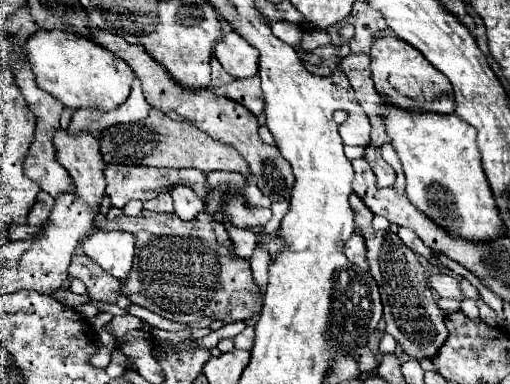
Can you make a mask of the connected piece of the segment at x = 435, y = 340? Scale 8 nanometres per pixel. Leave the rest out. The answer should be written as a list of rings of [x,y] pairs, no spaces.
[[[350,196],[350,206],[354,210],[354,222],[358,232],[364,238],[366,244],[366,258],[370,264],[370,274],[374,276],[382,304],[384,304],[384,320],[386,320],[386,334],[390,334],[402,350],[416,358],[416,360],[434,360],[438,356],[438,350],[448,338],[448,330],[444,326],[446,314],[438,308],[430,286],[426,284],[426,274],[424,268],[418,262],[418,256],[400,240],[400,238],[390,238],[386,230],[374,230],[372,228],[372,218],[374,214],[358,200],[358,196]]]

